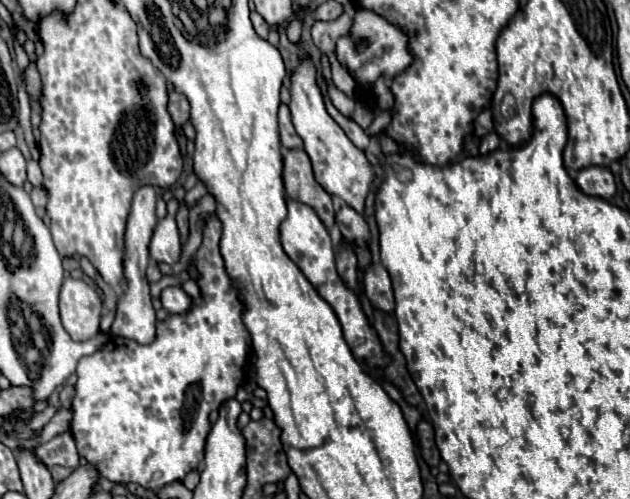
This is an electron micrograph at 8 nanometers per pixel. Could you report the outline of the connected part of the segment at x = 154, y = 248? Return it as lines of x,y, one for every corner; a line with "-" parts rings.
173,198
167,202
169,214
157,222
151,244
149,244
149,256
157,264
173,264
181,256
181,246
179,246
179,232
175,224
175,212
179,208
179,202

